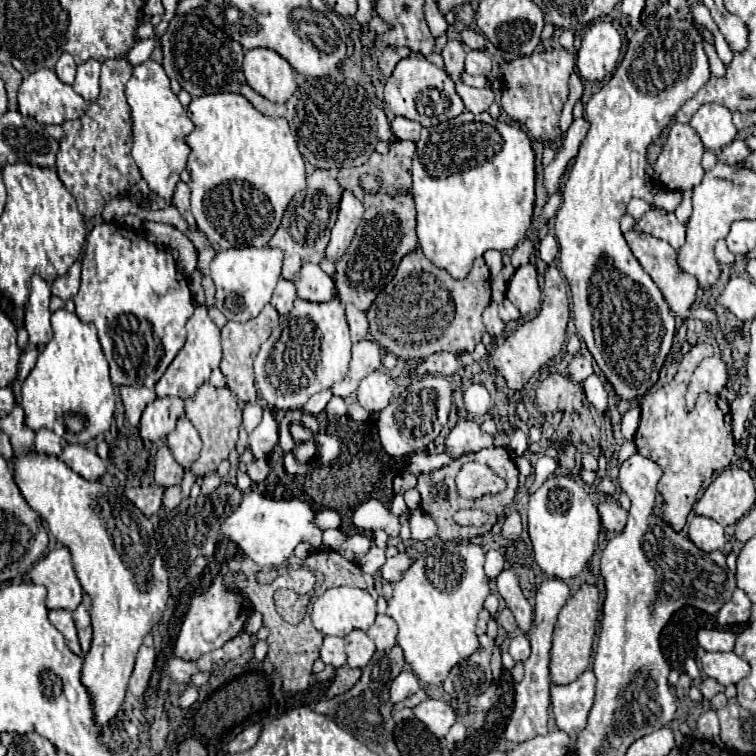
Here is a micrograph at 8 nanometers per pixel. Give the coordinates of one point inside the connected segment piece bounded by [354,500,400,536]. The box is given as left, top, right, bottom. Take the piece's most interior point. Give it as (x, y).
(374, 515)

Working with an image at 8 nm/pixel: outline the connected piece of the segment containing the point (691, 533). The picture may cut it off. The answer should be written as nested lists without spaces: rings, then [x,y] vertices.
[[[694,516],[688,528],[688,538],[704,552],[714,552],[726,546],[724,528],[706,516]]]

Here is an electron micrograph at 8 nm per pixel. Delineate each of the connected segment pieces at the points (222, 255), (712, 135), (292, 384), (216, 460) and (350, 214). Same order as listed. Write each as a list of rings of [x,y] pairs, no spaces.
[[[230,248],[218,252],[210,262],[210,276],[216,286],[216,308],[228,320],[246,322],[260,314],[270,302],[282,268],[282,250],[276,248]]]
[[[704,104],[692,116],[690,126],[698,132],[706,150],[720,150],[736,138],[732,112],[720,104]]]
[[[296,298],[292,312],[280,318],[270,338],[260,346],[254,360],[256,388],[266,404],[280,410],[302,408],[316,392],[340,382],[348,372],[350,334],[344,316],[344,306],[338,298],[326,304],[304,302]]]
[[[202,384],[198,388],[198,392],[186,400],[186,416],[192,422],[192,426],[198,430],[198,434],[204,442],[200,458],[190,466],[190,470],[196,476],[206,476],[206,474],[214,472],[222,460],[228,458],[230,450],[238,442],[238,430],[240,430],[240,422],[242,422],[238,398],[228,388],[214,388],[210,384]]]
[[[344,190],[340,204],[338,204],[338,220],[332,228],[332,238],[326,248],[328,258],[336,260],[336,258],[340,258],[340,254],[344,254],[344,250],[348,248],[348,244],[352,242],[352,238],[356,234],[356,228],[358,228],[362,216],[364,216],[362,202],[350,190]]]

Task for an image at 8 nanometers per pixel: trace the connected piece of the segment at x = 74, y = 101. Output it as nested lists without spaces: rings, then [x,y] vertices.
[[[48,68],[32,72],[28,78],[24,78],[20,92],[18,92],[18,104],[20,104],[20,112],[24,116],[32,116],[44,126],[46,124],[64,124],[66,120],[76,120],[88,108],[88,102],[80,94],[76,94],[72,90],[72,86],[60,82],[56,72],[48,70]]]

